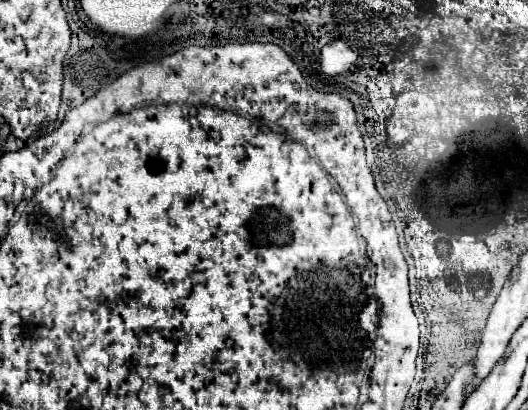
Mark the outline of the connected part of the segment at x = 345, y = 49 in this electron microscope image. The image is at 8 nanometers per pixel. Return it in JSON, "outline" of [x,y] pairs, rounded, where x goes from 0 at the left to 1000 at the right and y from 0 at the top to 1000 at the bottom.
{"outline":[[[625,100],[610,115],[606,129],[606,168],[614,183],[644,183],[663,168],[674,149],[674,129],[648,100]]]}

